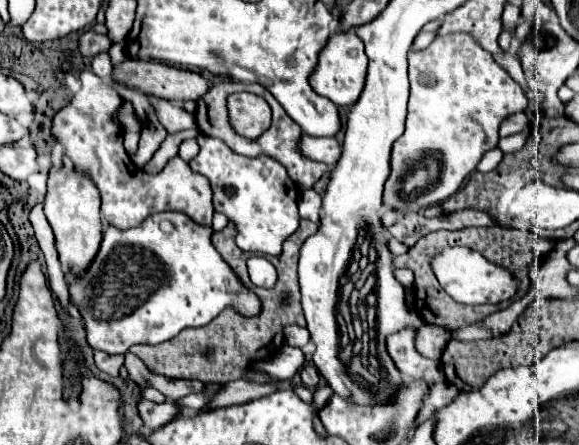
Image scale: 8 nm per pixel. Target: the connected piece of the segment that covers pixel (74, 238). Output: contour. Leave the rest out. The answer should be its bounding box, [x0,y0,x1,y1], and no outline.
[45,163,103,275]

